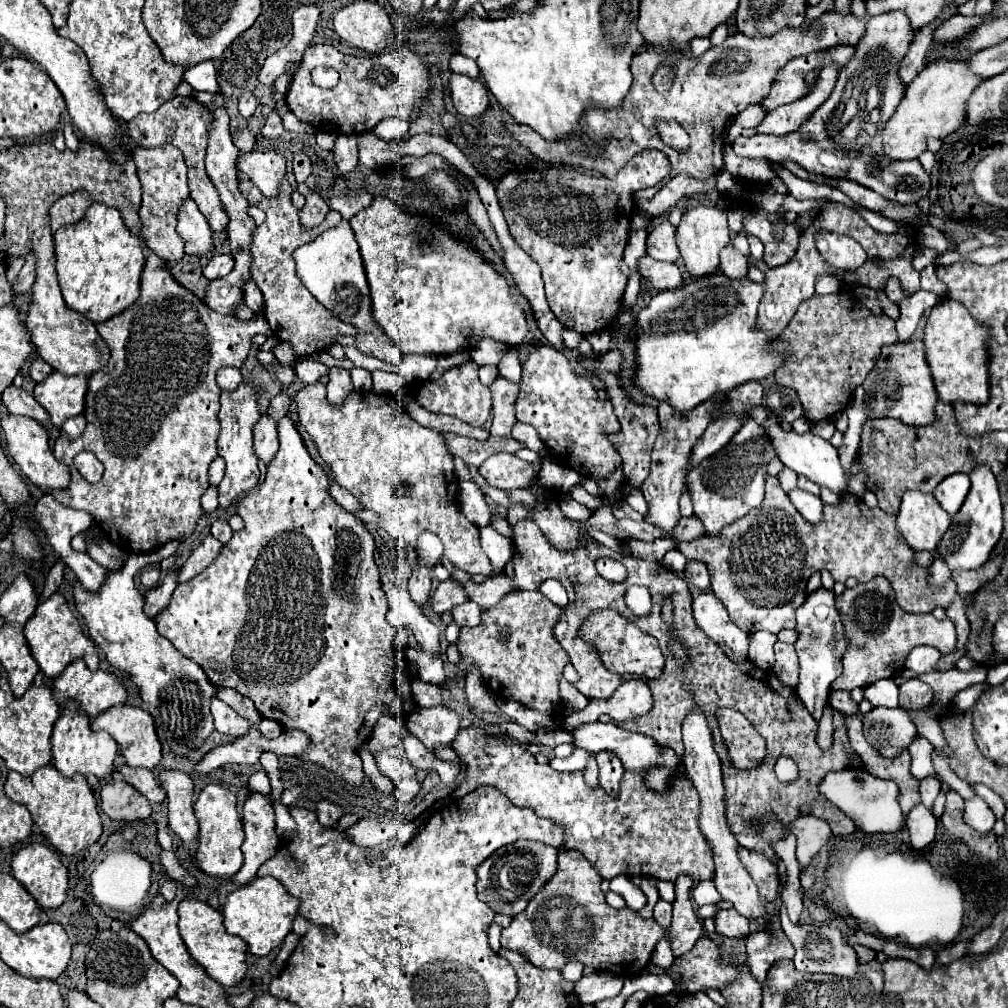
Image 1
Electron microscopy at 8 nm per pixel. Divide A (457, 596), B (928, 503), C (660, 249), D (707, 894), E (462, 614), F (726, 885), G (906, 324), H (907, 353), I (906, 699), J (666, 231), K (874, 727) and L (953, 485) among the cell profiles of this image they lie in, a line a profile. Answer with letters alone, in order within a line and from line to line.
A
B
C J
D
E
F
G
H
I
K
L

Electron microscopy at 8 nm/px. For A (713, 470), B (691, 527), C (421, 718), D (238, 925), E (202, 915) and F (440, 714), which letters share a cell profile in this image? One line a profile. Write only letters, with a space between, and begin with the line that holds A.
A
B
C F
D
E

